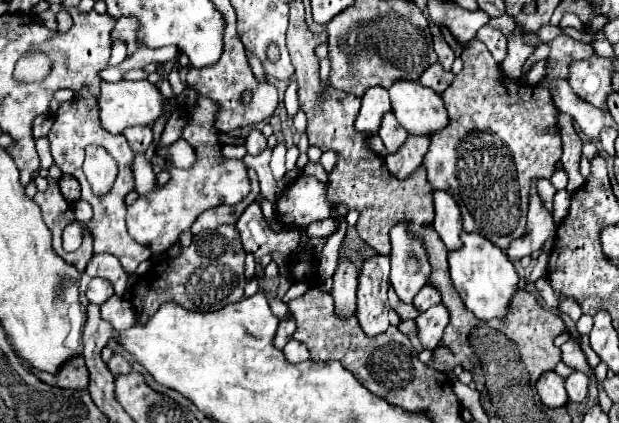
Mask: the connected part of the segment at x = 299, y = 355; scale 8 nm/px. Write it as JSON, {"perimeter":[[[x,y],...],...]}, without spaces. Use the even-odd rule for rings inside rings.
{"perimeter":[[[292,340],[292,342],[288,342],[288,344],[284,346],[284,354],[286,354],[286,358],[288,358],[290,362],[304,362],[304,360],[310,358],[306,346],[302,346],[302,344],[296,342],[296,340]]]}

